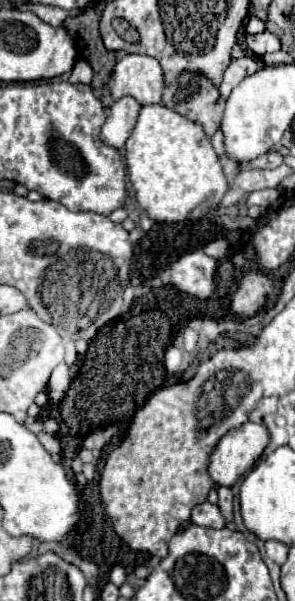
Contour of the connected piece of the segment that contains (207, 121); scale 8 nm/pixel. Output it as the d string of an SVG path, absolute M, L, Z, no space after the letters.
M181 73L177 81L165 87L161 103L193 123L199 123L207 137L213 137L219 129L225 109L225 99L221 99L217 87L199 73Z

